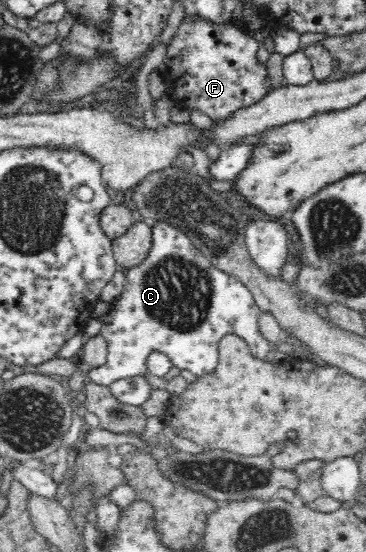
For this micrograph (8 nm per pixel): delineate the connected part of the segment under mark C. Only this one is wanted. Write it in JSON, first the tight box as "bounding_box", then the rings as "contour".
{"bounding_box":[86,223,271,387],"contour":[[[152,223],[152,243],[153,248],[150,248],[147,258],[137,266],[124,270],[126,281],[123,293],[111,302],[100,330],[108,344],[106,363],[99,368],[86,368],[86,381],[108,387],[122,378],[144,376],[147,373],[146,360],[153,351],[166,354],[177,368],[203,376],[218,366],[218,342],[225,335],[239,336],[248,344],[255,358],[266,360],[271,344],[259,330],[258,320],[262,312],[248,288],[213,265],[187,235],[170,224]]]}

